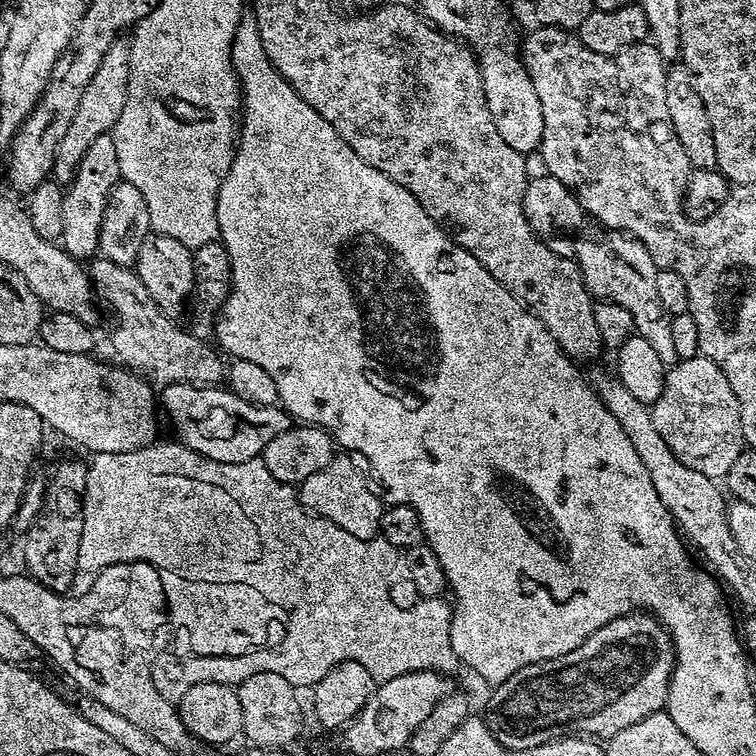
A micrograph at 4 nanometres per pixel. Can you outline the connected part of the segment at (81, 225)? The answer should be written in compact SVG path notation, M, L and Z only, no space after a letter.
M111 135L94 138L94 142L90 142L90 147L86 149L86 154L82 154L76 177L63 189L62 234L58 243L66 254L84 262L99 253L98 234L102 230L102 214L106 214L110 190L114 190L121 179L118 153Z

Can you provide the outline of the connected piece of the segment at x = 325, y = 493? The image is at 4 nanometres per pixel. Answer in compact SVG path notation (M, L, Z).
M337 454L333 456L330 466L322 466L318 474L310 474L310 478L300 481L298 495L307 512L334 522L334 526L346 530L346 534L354 534L354 538L374 540L380 536L380 523L386 504L377 489L368 485L359 467L361 465L351 455Z

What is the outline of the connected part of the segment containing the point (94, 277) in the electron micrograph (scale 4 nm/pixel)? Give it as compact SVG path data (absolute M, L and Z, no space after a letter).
M103 258L93 259L91 264L90 279L95 299L100 302L105 300L112 307L112 320L116 323L112 328L112 348L116 351L117 358L115 357L115 359L123 367L145 378L151 378L153 381L161 380L161 385L164 386L186 383L216 386L225 379L226 364L225 361L220 361L221 353L211 343L208 345L206 341L199 340L194 333L187 332L184 328L179 328L176 325L179 323L173 317L162 314L162 310L158 310L154 298L150 298L146 286L142 286L138 274L132 268L118 266L114 262Z

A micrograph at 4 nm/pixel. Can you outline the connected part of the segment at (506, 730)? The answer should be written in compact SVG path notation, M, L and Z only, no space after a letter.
M633 610L594 630L594 634L590 634L582 646L570 650L570 654L526 666L506 682L495 685L493 692L496 693L488 700L486 719L494 738L498 738L498 742L512 754L530 750L530 746L542 746L542 742L560 736L607 738L618 734L618 730L626 730L626 726L634 726L634 722L642 722L642 718L667 705L673 660L672 637L659 620Z

